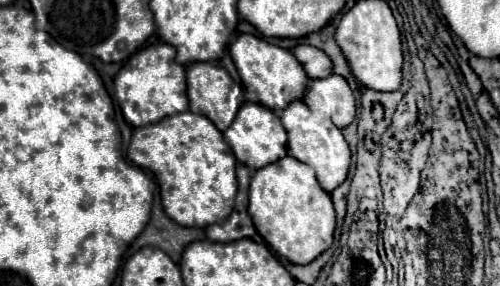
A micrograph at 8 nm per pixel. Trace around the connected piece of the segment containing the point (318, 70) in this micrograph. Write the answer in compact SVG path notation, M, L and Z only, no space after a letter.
M297 45L293 49L293 55L297 57L297 61L303 65L305 73L309 75L309 79L321 79L321 77L329 77L333 73L333 63L331 59L317 47L311 45Z

